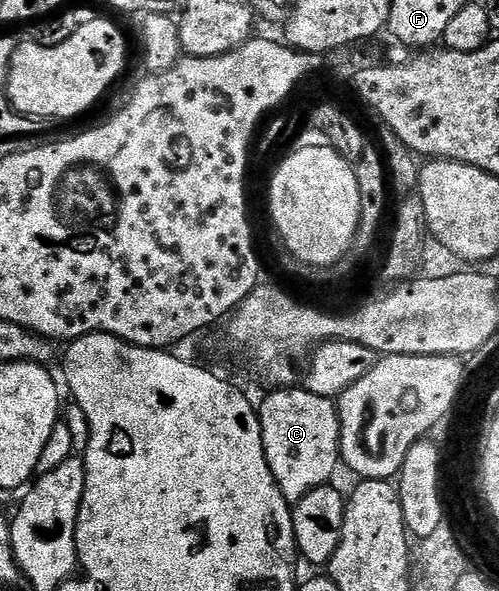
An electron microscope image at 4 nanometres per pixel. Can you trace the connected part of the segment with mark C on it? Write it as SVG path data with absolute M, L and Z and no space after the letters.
M302 386L271 389L258 404L261 441L269 469L287 502L294 505L313 489L328 484L340 464L340 419L332 399L317 397Z

